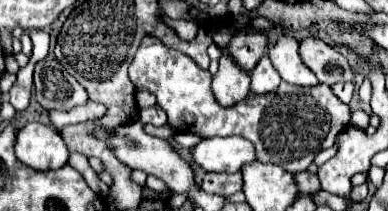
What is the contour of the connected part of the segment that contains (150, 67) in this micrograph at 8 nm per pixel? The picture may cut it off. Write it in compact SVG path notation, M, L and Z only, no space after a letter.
M147 36L141 42L129 66L129 78L137 88L145 88L157 98L175 132L191 132L201 138L243 136L253 142L259 162L277 164L291 174L307 170L319 150L331 148L335 136L349 126L351 118L349 106L325 84L293 86L281 82L279 90L269 94L251 92L237 106L211 104L211 72L199 68L187 54L165 46L157 36Z

